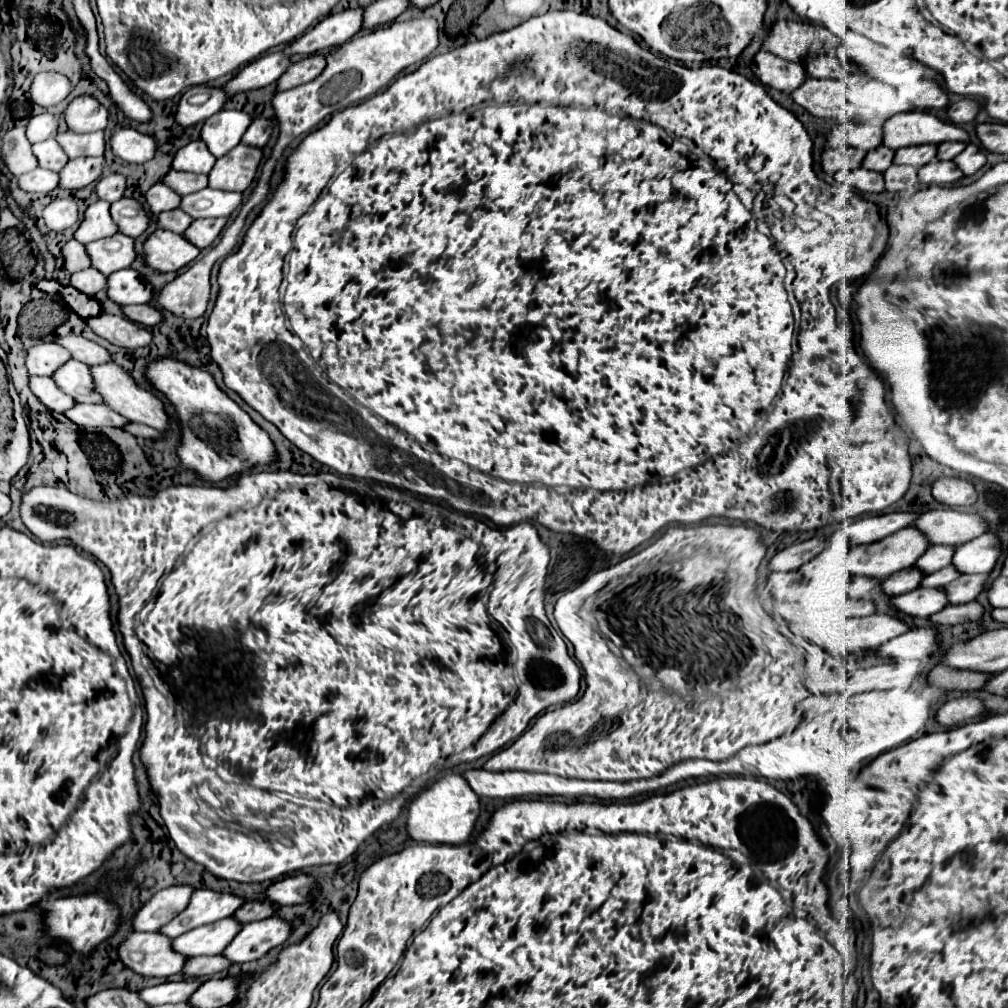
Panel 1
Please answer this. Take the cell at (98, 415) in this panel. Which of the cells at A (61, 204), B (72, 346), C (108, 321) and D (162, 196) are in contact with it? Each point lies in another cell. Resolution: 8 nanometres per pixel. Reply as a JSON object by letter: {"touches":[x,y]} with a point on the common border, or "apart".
{"A":"apart","B":"apart","C":"apart","D":"apart"}

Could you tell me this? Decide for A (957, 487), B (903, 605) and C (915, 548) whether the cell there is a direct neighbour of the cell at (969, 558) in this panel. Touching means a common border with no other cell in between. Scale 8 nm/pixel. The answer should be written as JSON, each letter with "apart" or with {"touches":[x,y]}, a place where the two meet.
{"A":"apart","B":"apart","C":"apart"}

